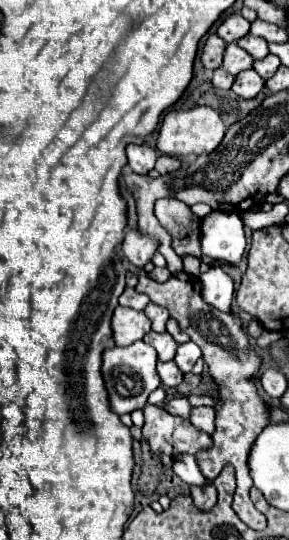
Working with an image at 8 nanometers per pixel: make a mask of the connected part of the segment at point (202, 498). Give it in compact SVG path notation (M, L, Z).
M209 483L207 487L191 487L191 497L193 497L193 503L207 511L211 507L215 507L215 501L217 501L217 491L215 487Z

